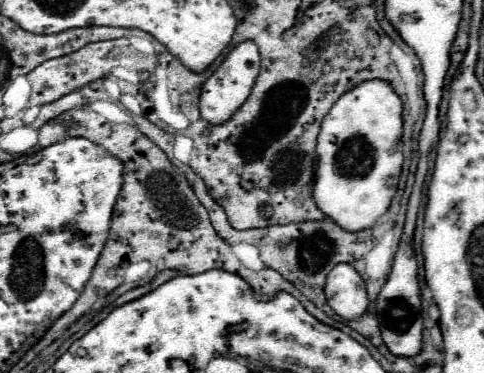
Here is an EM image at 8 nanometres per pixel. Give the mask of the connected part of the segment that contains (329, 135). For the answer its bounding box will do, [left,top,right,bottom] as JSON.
[313,80,403,232]

